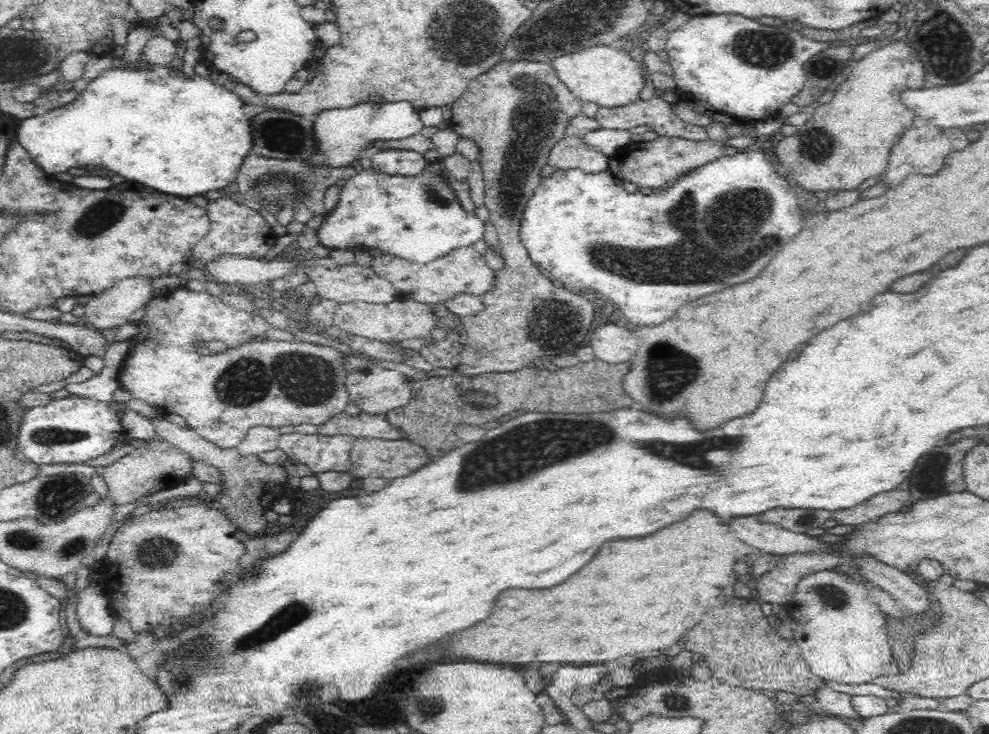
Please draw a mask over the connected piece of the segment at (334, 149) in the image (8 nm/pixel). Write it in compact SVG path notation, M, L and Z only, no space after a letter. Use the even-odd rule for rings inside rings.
M404 101L382 106L360 104L347 109L327 110L320 113L313 123L318 152L328 157L328 162L324 164L332 168L350 167L350 162L359 160L359 153L366 150L366 144L372 140L400 140L423 128L419 113Z

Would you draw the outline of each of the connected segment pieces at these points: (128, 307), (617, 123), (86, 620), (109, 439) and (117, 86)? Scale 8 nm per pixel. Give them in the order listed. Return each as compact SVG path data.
M140 277L125 278L112 288L92 296L84 305L84 318L94 329L112 332L128 322L128 316L143 309L156 295L152 280Z
M654 97L640 100L616 108L600 107L594 117L600 128L628 130L636 126L648 126L659 136L676 136L686 140L706 140L709 138L704 126L687 124L674 114L670 102Z
M89 580L89 585L78 592L76 612L80 627L93 637L112 635L115 615L109 606L103 587Z
M72 394L63 399L52 399L44 406L28 408L20 425L17 450L35 465L84 464L126 442L127 435L120 425L118 412L119 402L117 405L108 405Z
M142 24L136 27L136 30L128 33L127 42L124 45L114 46L112 52L113 59L122 59L123 61L130 62L130 64L142 64L144 68L117 68L112 67L110 70L102 72L98 78L92 80L84 90L77 94L77 98L70 104L65 104L60 108L56 108L43 115L34 115L27 119L21 119L19 122L18 133L16 133L15 140L18 141L28 152L35 166L38 166L44 173L53 176L60 172L68 173L70 168L78 168L80 166L90 165L104 165L104 168L108 168L110 173L115 178L126 178L126 181L134 181L140 184L144 184L160 191L164 194L171 194L178 197L189 197L204 194L210 192L210 190L227 191L228 185L231 182L237 180L237 174L240 171L244 158L251 154L251 148L253 145L253 134L255 128L255 122L251 121L251 118L246 116L244 112L244 104L246 101L240 99L240 96L236 95L236 92L232 88L226 86L216 86L212 80L208 77L194 76L194 78L188 78L181 70L172 70L169 64L154 64L148 63L148 60L144 59L144 48L146 44L151 40L154 31L147 28L146 24Z

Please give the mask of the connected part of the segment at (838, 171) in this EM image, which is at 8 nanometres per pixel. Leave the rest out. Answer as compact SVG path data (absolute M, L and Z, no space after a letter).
M890 41L874 52L865 54L856 62L856 68L838 86L834 97L827 104L815 104L815 111L810 119L798 128L792 136L782 138L778 143L768 143L768 148L776 148L788 174L788 179L802 186L806 196L820 190L854 190L858 184L876 175L882 175L890 162L892 147L900 137L912 126L915 114L900 100L900 92L924 87L925 71L916 57L916 52L905 41Z

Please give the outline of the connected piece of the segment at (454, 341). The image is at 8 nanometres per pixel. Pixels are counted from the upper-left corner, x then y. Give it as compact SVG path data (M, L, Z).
M502 62L498 63L494 68L491 68L485 74L474 78L468 89L460 96L460 99L456 100L451 104L451 112L452 116L448 123L456 126L454 130L460 136L464 136L464 138L469 138L470 140L475 140L477 144L482 148L482 158L480 159L481 172L483 173L483 183L485 186L485 207L489 211L489 221L496 227L496 234L498 240L498 251L502 257L502 263L500 270L494 271L494 280L492 280L492 288L490 290L486 290L484 294L478 296L478 299L481 300L482 310L480 312L476 312L476 314L468 314L468 315L458 315L452 316L454 318L456 324L462 324L462 334L460 332L456 332L456 328L448 328L446 330L446 338L444 340L435 340L432 338L428 338L424 341L419 342L418 351L421 355L434 367L441 368L450 368L455 369L456 371L461 372L465 376L476 376L482 373L490 373L490 372L512 372L518 369L523 368L526 365L530 365L530 360L538 359L538 356L560 356L562 354L572 353L576 348L582 344L584 338L588 332L590 332L591 324L594 321L594 312L596 306L592 306L592 302L586 298L582 298L580 292L572 293L572 287L564 287L555 283L550 277L546 277L540 273L540 268L535 264L535 262L531 259L531 255L528 254L527 247L523 245L523 239L520 236L521 229L521 220L524 214L524 209L528 204L528 201L534 196L535 190L537 186L540 186L541 178L540 171L544 166L547 166L547 161L552 151L552 147L559 141L565 137L566 127L571 122L571 119L576 117L579 114L582 114L582 105L583 101L578 98L575 98L570 90L558 79L558 74L554 67L552 66L552 62Z

